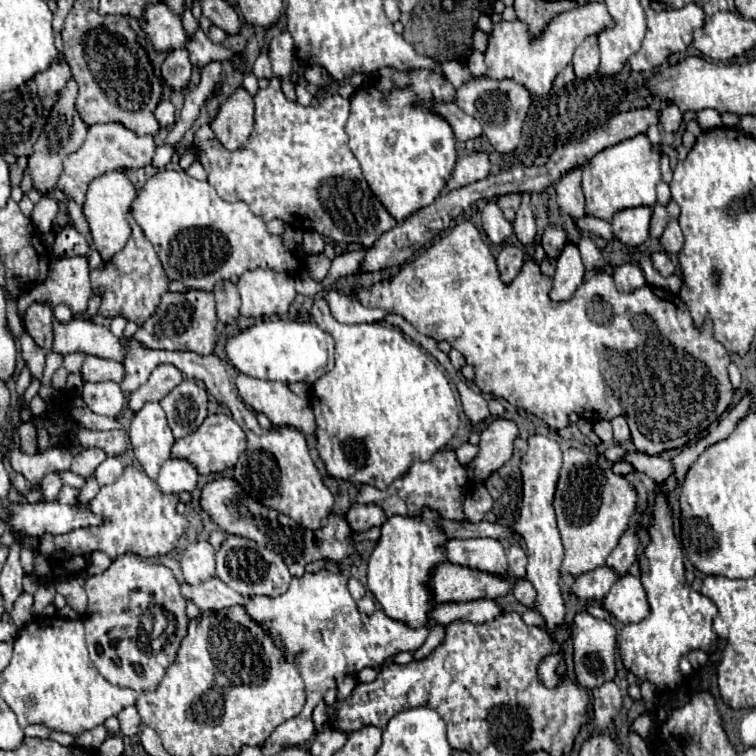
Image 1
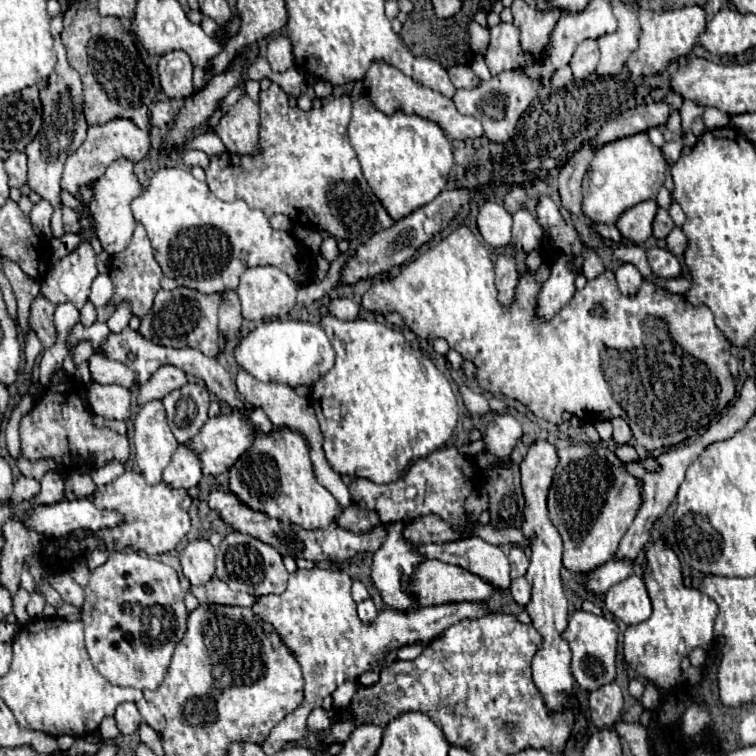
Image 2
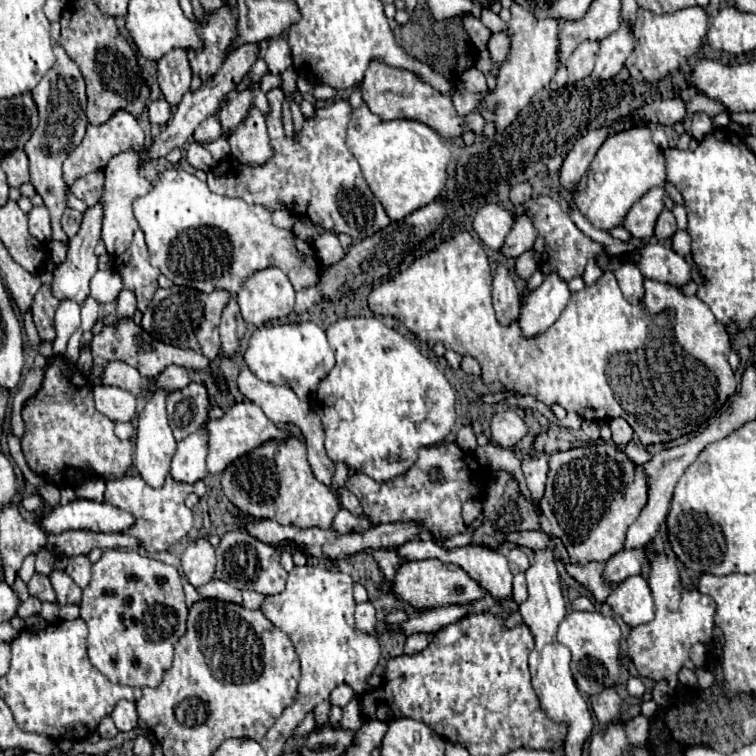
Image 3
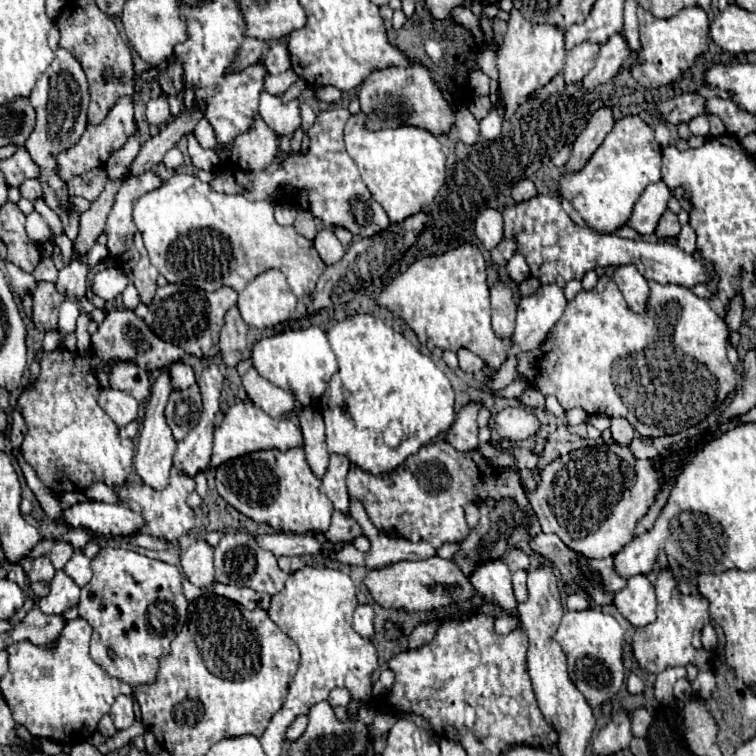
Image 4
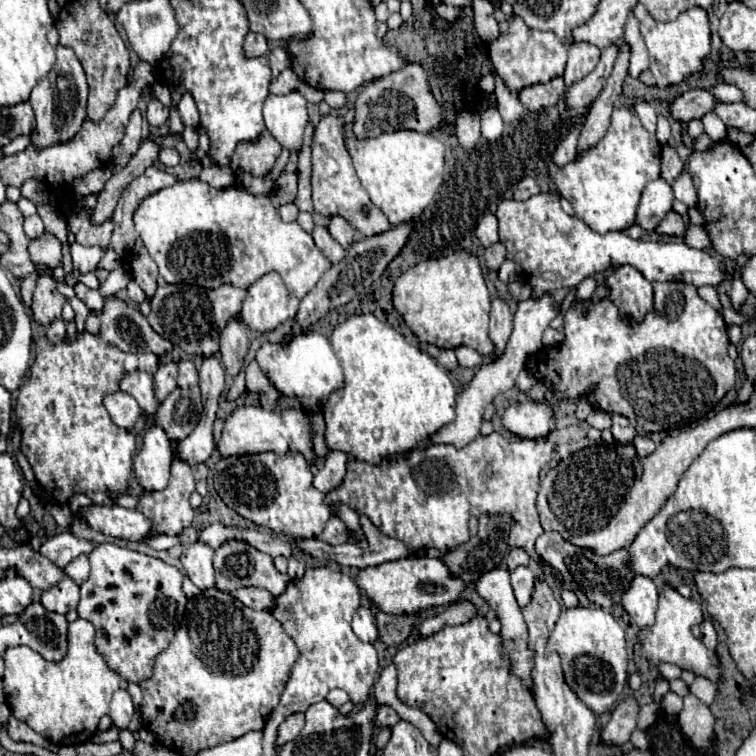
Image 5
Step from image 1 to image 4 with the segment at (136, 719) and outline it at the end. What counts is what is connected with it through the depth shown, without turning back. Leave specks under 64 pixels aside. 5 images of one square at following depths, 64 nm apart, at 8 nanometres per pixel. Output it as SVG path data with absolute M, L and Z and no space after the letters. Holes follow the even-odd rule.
M116 696L114 704L112 704L112 710L110 710L110 716L114 720L114 726L118 730L126 730L132 722L134 722L134 710L132 710L132 698L130 696Z

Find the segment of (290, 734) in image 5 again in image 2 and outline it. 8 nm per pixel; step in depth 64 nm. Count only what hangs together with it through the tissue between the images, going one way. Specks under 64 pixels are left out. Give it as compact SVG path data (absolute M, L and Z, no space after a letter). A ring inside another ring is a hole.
M314 708L308 716L308 730L310 732L322 732L330 728L330 718L322 708Z

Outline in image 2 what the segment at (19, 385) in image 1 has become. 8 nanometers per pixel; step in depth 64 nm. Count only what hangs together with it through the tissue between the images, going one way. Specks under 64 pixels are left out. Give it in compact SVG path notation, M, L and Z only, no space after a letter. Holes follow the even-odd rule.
M28 330L28 336L26 336L26 338L28 338L28 340L26 340L26 344L24 344L24 354L26 354L24 372L27 375L27 381L29 381L34 366L34 360L38 358L38 354L40 354L44 348L42 348L42 344L40 344L40 340L38 340L38 336L36 336L34 330Z

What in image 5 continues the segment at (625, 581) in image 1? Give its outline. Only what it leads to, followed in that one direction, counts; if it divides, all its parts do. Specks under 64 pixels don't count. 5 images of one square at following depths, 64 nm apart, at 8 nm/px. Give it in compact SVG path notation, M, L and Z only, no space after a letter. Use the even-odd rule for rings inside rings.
M638 574L636 580L632 580L632 588L622 596L622 606L640 628L652 626L658 608L658 588L654 580Z

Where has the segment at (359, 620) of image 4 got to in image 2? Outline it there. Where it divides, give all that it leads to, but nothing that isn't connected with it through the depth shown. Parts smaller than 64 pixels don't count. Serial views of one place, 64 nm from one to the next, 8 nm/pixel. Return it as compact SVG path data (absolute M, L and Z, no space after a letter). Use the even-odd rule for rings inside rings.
M370 598L358 604L358 618L360 618L364 624L374 622L376 616L378 616L378 612L376 612L376 606L374 606L374 602L372 602Z

